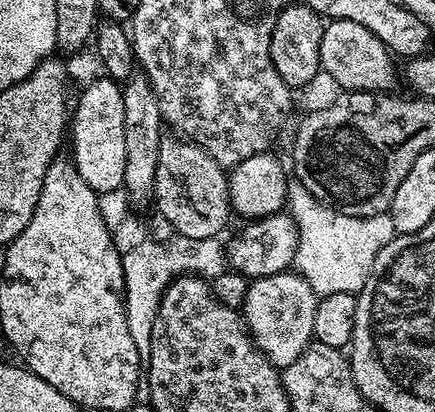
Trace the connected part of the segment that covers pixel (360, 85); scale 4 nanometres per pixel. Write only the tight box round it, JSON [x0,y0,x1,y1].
[321,20,393,91]

